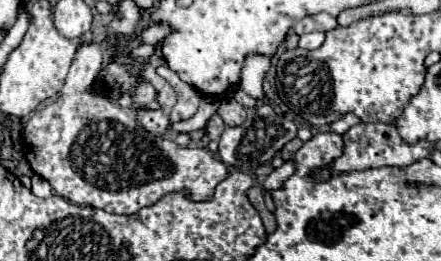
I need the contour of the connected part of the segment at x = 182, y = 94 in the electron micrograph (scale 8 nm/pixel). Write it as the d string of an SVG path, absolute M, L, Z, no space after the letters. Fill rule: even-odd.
M159 65L159 67L157 67L157 75L161 75L161 77L173 87L173 91L175 91L175 95L177 95L177 103L175 103L175 107L173 107L173 111L171 111L171 123L193 117L195 111L197 111L197 107L199 107L199 99L201 99L201 97L197 95L197 91L195 91L193 87L189 87L187 83L183 83L183 81L179 79L179 75L173 73L173 71L171 71L169 67L165 67L165 65Z

